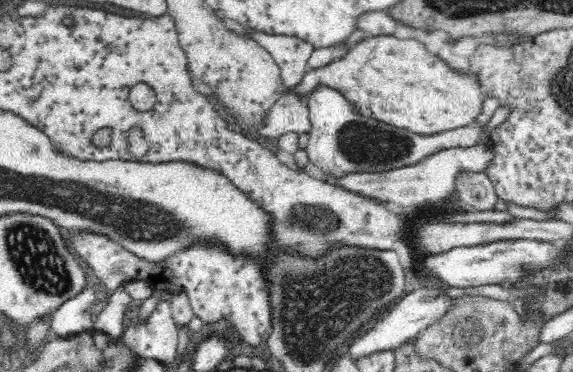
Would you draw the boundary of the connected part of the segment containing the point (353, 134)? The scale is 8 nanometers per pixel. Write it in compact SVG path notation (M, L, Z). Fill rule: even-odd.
M317 84L302 98L307 104L308 116L312 123L309 143L306 146L310 164L325 175L335 176L349 172L380 172L399 169L413 165L425 156L443 148L489 144L493 131L499 129L509 119L509 113L511 113L509 104L501 104L485 125L473 123L467 125L466 128L439 133L438 136L423 136L403 128L396 128L372 117L365 117L358 112L353 102L331 86Z

